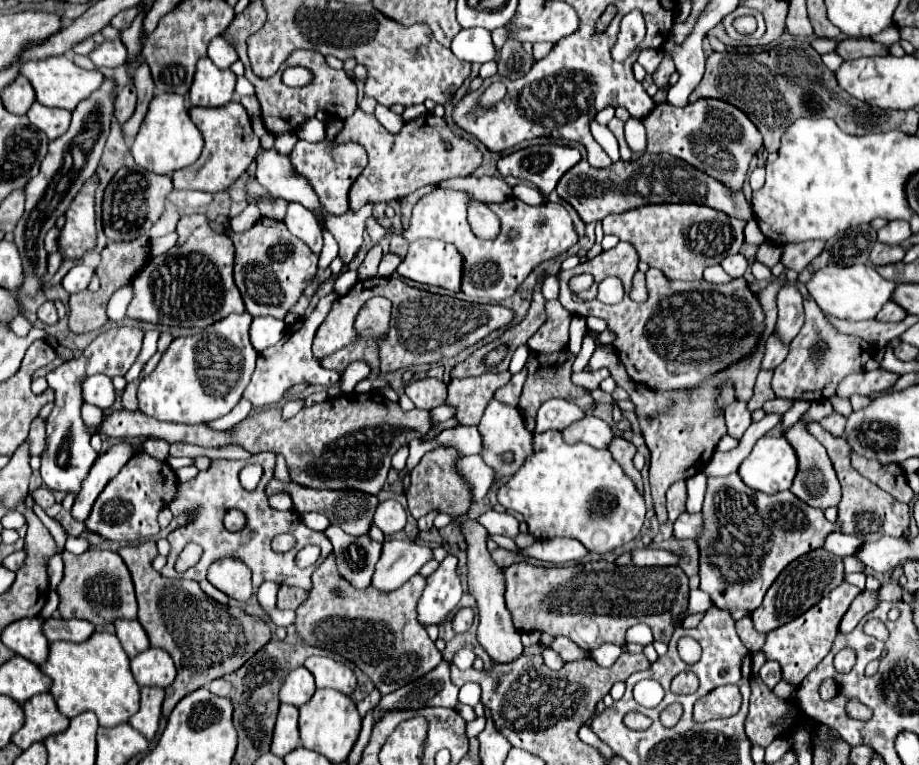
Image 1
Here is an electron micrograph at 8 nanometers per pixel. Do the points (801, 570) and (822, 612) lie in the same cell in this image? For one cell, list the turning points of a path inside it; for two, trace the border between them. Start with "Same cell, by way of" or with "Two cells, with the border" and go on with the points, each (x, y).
Two cells, with the border (795, 619), (796, 616), (804, 615), (807, 611), (810, 611), (817, 603), (821, 602), (821, 599), (830, 595), (833, 589), (840, 586)

